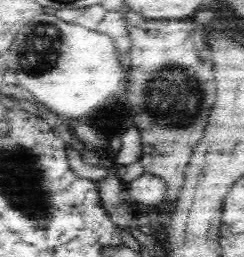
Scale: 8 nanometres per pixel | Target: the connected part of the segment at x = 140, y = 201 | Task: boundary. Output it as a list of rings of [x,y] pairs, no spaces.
[[[144,173],[135,181],[126,184],[128,204],[136,203],[142,207],[158,207],[163,205],[166,193],[165,182],[150,173]]]

